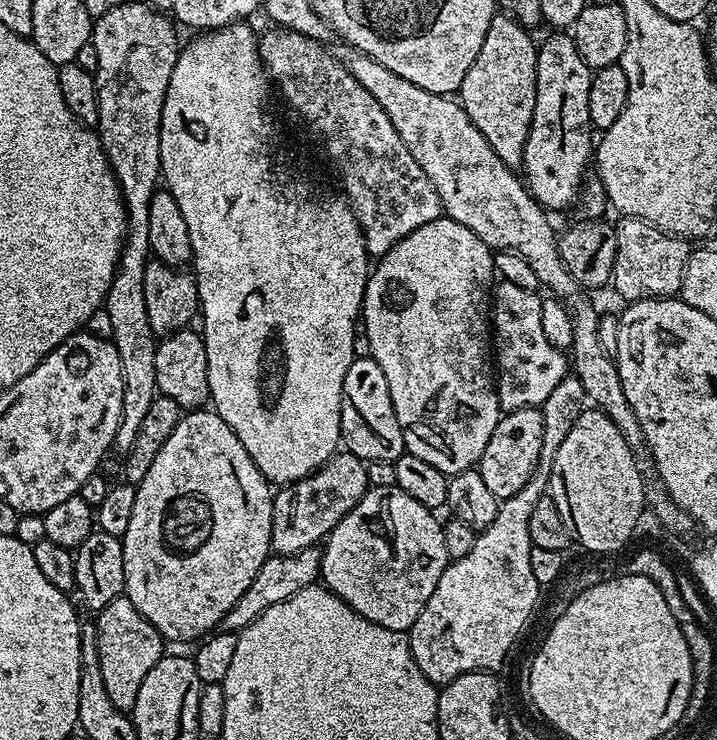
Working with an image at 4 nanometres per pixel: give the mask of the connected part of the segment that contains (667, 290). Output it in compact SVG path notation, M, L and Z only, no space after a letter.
M624 218L619 222L621 224L615 225L616 249L610 288L613 288L624 302L675 297L680 291L688 265L689 241L658 230L645 220Z

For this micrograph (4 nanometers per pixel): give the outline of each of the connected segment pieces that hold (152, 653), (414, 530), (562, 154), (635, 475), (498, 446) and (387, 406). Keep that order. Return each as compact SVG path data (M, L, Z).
M121 594L110 602L102 611L95 613L96 637L98 638L98 658L102 662L102 678L106 681L106 694L110 694L110 702L122 711L131 713L134 702L138 698L138 690L142 686L142 678L154 670L154 666L165 655L166 641L160 631Z
M369 487L368 493L360 499L358 506L354 506L354 510L350 510L350 514L346 514L346 518L342 518L342 522L338 522L338 526L334 526L334 530L323 541L320 554L320 580L323 587L329 588L334 595L342 598L342 602L346 602L354 611L362 614L362 618L378 626L386 626L386 630L407 633L408 629L414 626L418 614L422 614L422 606L430 598L430 594L434 594L434 586L438 586L438 578L442 578L444 568L450 563L446 554L444 530L441 521L439 519L436 521L436 516L437 513L433 509L422 506L422 502L414 502L414 498L410 498L410 494L406 494L400 488Z
M556 30L536 49L536 105L524 147L522 176L541 208L568 208L577 203L586 179L584 167L594 156L594 129L590 122L590 82L593 69L578 54L571 35Z
M586 410L574 422L570 434L558 446L558 454L552 459L552 473L548 479L547 495L552 497L554 506L558 506L558 514L562 514L562 522L566 522L566 530L573 541L581 544L588 552L616 552L632 536L640 515L646 512L646 487L640 477L640 468L636 465L637 453L622 438L622 432L604 412Z
M539 408L503 413L494 434L490 434L490 442L486 442L486 450L482 450L478 465L482 482L486 482L490 494L494 494L499 501L518 494L518 490L522 490L522 486L526 486L526 482L535 474L541 450L542 414Z
M362 357L355 359L350 366L350 370L346 370L346 378L342 382L342 402L340 403L340 438L343 447L349 452L353 452L355 456L367 462L370 460L391 460L396 461L399 456L405 455L404 435L402 434L402 426L398 426L398 414L394 414L394 402L390 398L390 386L386 386L386 374L382 374L382 366L378 366L378 362L372 357Z

